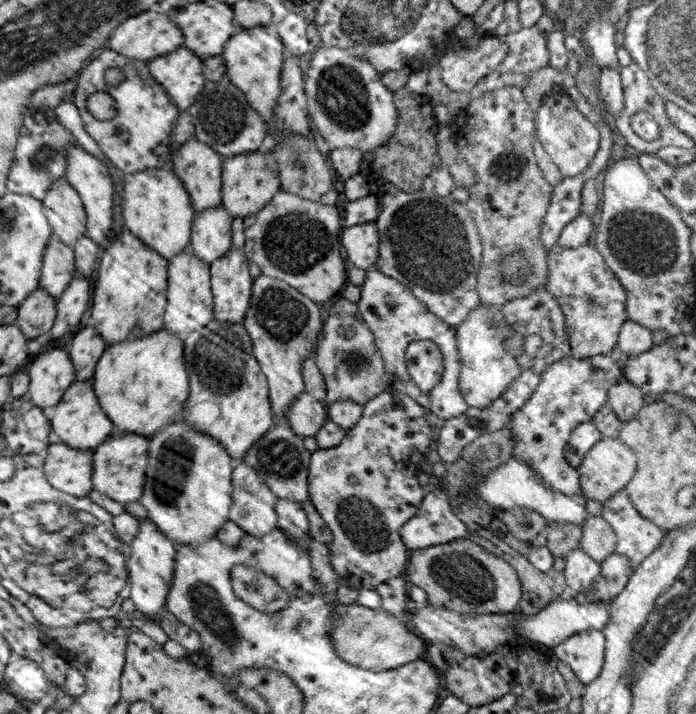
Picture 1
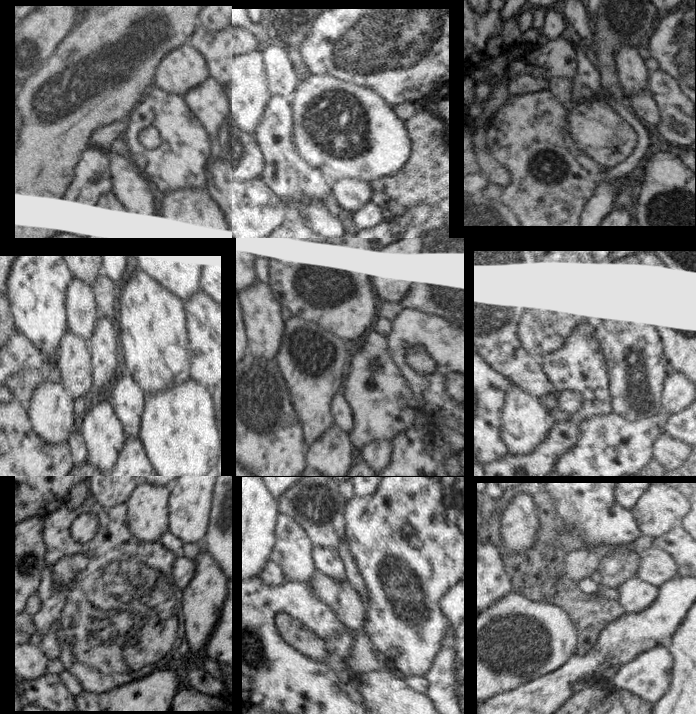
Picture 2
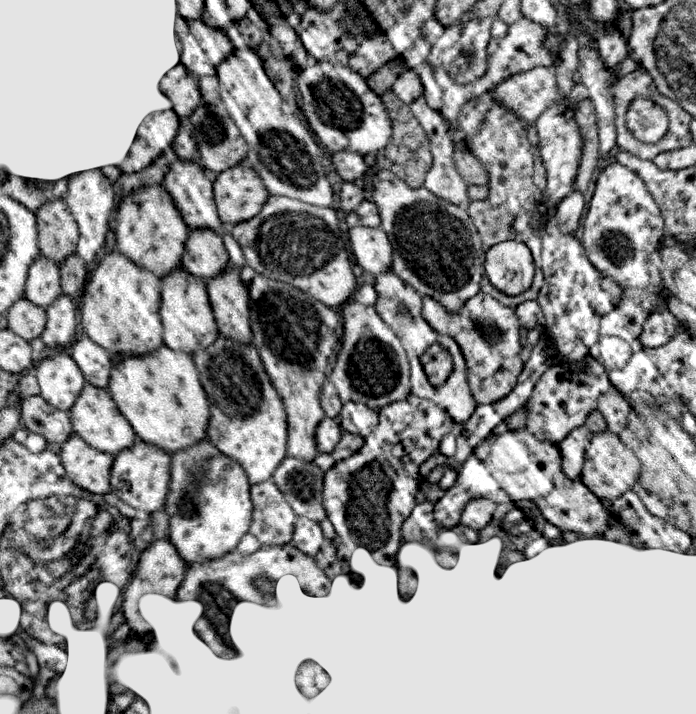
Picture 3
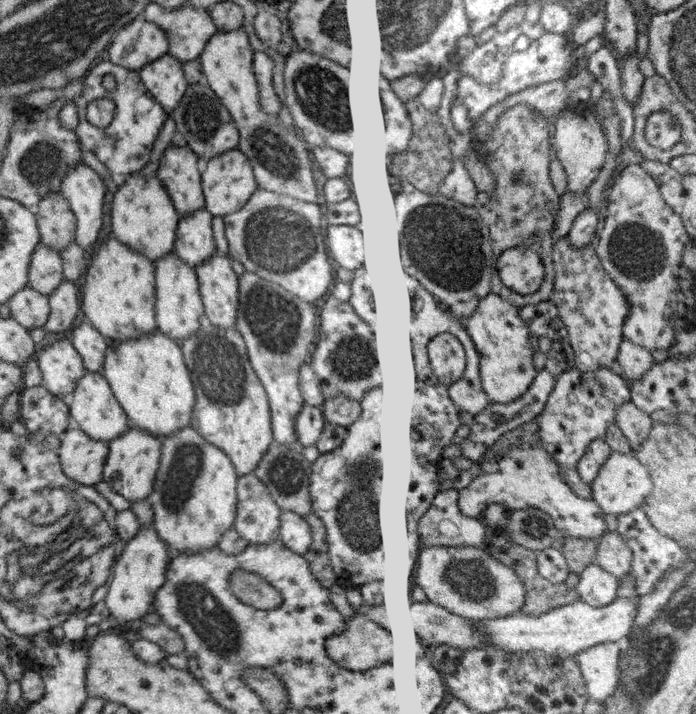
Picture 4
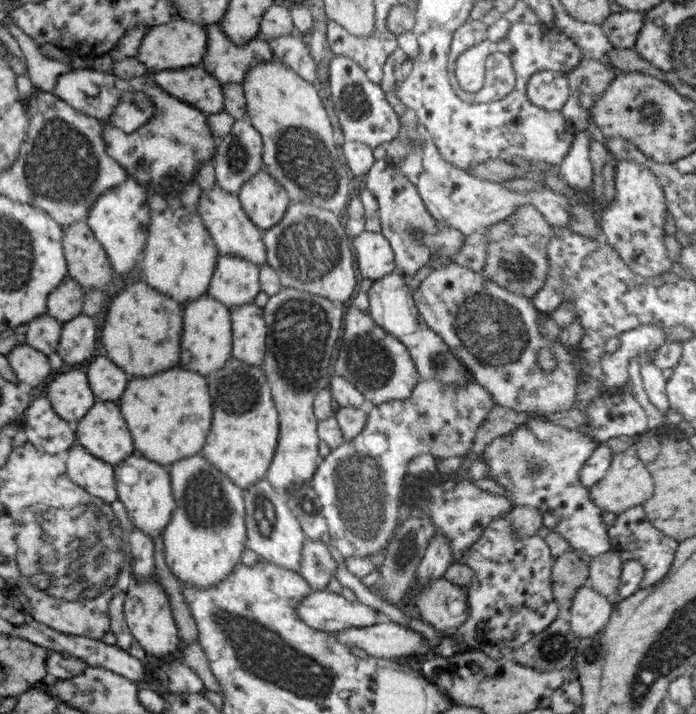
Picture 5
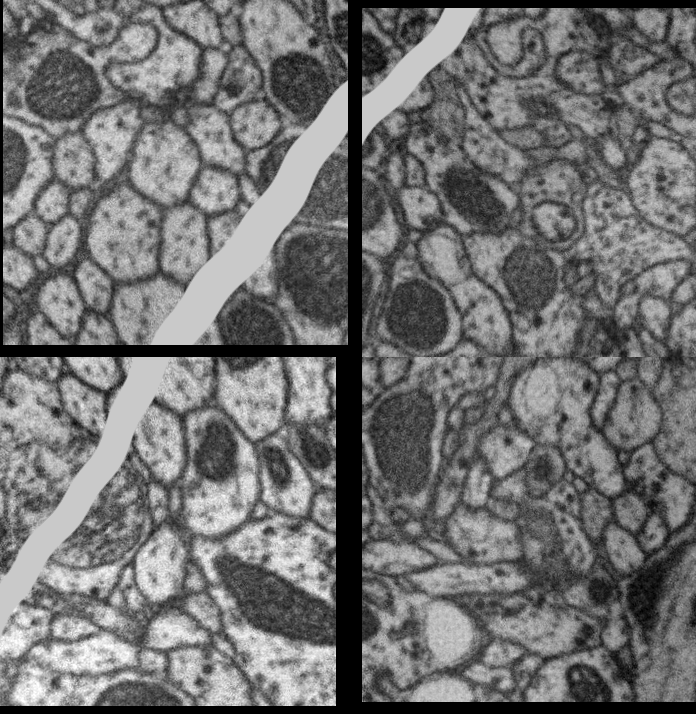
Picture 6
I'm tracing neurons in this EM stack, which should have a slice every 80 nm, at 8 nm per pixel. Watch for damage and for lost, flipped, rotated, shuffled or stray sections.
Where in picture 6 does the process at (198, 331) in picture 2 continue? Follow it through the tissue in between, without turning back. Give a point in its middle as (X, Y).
(185, 241)

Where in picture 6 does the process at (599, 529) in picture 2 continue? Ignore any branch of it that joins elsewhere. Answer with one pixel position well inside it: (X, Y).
(611, 356)

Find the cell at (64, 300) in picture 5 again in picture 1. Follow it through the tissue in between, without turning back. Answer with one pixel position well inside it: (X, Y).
(58, 271)

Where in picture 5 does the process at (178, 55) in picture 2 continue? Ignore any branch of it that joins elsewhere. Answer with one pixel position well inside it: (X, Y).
(181, 44)

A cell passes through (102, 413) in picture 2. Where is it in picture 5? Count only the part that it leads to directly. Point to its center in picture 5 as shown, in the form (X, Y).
(70, 391)

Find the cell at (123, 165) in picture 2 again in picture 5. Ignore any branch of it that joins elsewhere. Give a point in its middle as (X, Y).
(120, 218)

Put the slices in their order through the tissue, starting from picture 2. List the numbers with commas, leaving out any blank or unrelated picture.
2, 1, 4, 3, 6, 5

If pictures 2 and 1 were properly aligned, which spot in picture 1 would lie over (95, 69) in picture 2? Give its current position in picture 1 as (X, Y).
(39, 27)

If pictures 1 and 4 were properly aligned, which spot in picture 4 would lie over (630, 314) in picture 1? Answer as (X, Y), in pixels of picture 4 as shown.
(627, 325)

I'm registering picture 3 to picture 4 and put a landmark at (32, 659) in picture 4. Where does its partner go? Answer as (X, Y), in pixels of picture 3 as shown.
(55, 668)

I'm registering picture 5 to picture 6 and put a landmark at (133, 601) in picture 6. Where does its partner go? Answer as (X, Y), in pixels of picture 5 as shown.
(127, 642)

